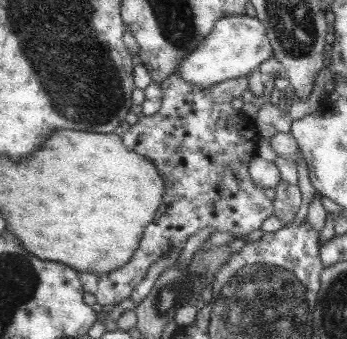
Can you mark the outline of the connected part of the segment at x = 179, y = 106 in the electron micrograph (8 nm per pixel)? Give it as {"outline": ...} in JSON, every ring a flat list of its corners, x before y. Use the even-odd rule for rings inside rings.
{"outline":[[173,74,169,77,166,77,161,83,161,107,159,110,151,116,140,116,137,118,136,122,132,124,129,129,124,132,122,135,121,141,124,143,126,147,129,147,134,153,141,154,144,158,148,158,150,162,156,166,157,172,162,177,165,186,165,193,163,195,163,200,160,203,160,207,158,207,154,217,149,221,148,224,145,225,144,233,140,239,140,243,138,243,135,251,131,259,128,263,124,264,121,268,116,268,112,272,95,274,90,272,81,272,80,273,80,281,81,286,86,291,86,293,90,293,96,299,96,303,98,305,114,305,116,306,122,299,126,299,130,295,130,291,138,285,146,275,146,270,148,269,148,265,150,263,154,263,160,257,166,257,173,249,176,247,182,247,188,237,194,235,197,231,204,229,205,227,211,227,215,229,215,231,221,231,222,233,230,233,233,235,233,239,242,239,245,238,250,231,256,231,256,229,260,229,260,224,266,217,269,215,273,215,273,201,269,200,264,196,262,192,262,188,253,183,251,177,248,177,248,163,252,160,252,155,254,155,254,125,252,125,252,121,250,119,246,119,246,117,242,117,238,111,234,111,234,108,230,106,230,100,234,99,234,97,240,97,241,93,245,90,247,91,247,79,245,77,238,77,238,79,234,80,226,80,220,83,211,85,209,88,200,89,197,86,190,85,189,83,182,82,182,79,176,78]]}

